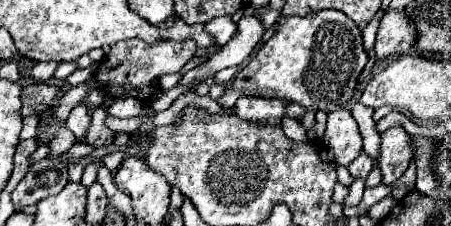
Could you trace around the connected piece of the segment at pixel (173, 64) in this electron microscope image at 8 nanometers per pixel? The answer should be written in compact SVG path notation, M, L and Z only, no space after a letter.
M138 38L129 39L111 46L111 52L101 60L95 76L97 80L103 80L99 84L107 96L115 98L133 96L139 100L147 100L151 94L155 94L155 90L159 90L159 86L155 86L159 76L179 72L185 66L185 62L191 60L191 56L195 54L197 54L197 44L193 42L193 38L187 38L185 42L161 40L153 44Z

